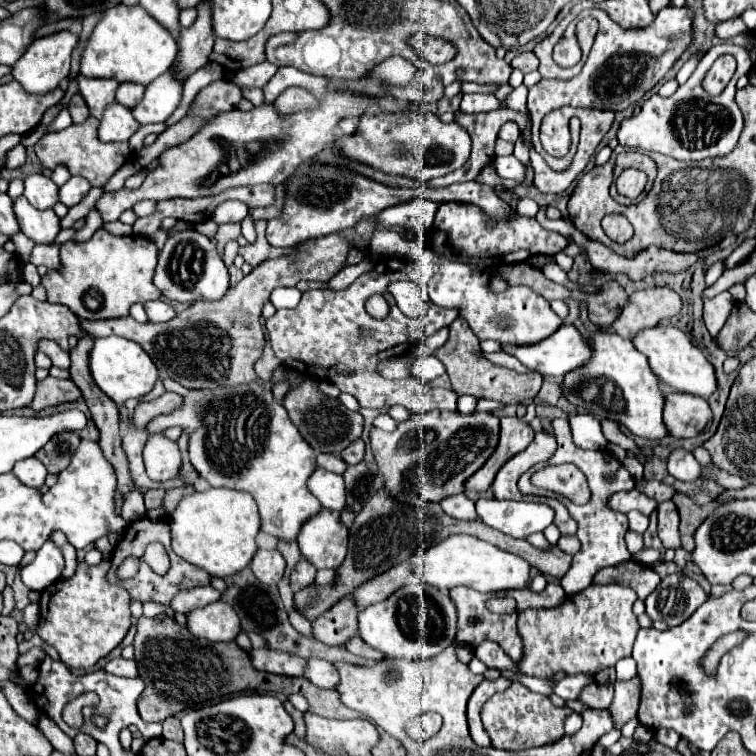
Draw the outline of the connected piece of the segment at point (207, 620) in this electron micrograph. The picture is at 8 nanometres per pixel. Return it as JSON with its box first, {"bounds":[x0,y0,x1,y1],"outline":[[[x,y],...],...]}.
{"bounds":[186,601,240,641],"outline":[[[224,601],[188,611],[186,621],[188,631],[194,637],[204,637],[208,641],[234,641],[240,633],[240,619],[236,611]]]}

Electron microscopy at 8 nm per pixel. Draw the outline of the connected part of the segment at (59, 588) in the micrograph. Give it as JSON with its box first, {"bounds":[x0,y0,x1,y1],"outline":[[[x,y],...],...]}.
{"bounds":[36,559,130,669],"outline":[[[102,559],[98,565],[78,563],[70,579],[58,579],[40,593],[40,621],[36,633],[42,641],[52,643],[60,655],[60,661],[70,669],[88,669],[106,657],[120,645],[128,633],[130,621],[130,595],[124,587],[108,583],[110,559]]]}

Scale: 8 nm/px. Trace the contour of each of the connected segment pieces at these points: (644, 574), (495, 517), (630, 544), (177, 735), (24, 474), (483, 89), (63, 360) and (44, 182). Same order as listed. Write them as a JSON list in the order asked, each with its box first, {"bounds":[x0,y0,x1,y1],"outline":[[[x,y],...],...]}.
[{"bounds":[594,561,660,599],"outline":[[[626,561],[614,567],[604,567],[602,571],[598,571],[598,575],[594,577],[594,583],[618,583],[624,587],[630,587],[632,591],[636,591],[638,599],[646,599],[660,583],[658,573],[652,567],[646,567],[642,563],[636,561]]]},{"bounds":[476,499,554,539],"outline":[[[478,499],[476,513],[488,527],[516,539],[544,531],[554,521],[554,509],[540,503]]]},{"bounds":[626,531,642,555],"outline":[[[628,531],[626,533],[626,547],[628,547],[628,551],[634,555],[634,553],[638,553],[640,549],[642,549],[642,535],[638,535],[636,531]]]},{"bounds":[162,717,184,741],"outline":[[[168,717],[162,725],[164,725],[164,733],[162,733],[164,739],[172,739],[172,741],[182,741],[184,739],[182,725],[180,725],[178,717]]]},{"bounds":[12,457,46,489],"outline":[[[30,457],[26,461],[20,461],[18,465],[14,465],[12,473],[24,483],[24,485],[30,485],[34,489],[42,487],[44,485],[44,479],[46,479],[46,467],[36,459],[36,457]]]},{"bounds":[462,83,500,93],"outline":[[[464,83],[462,93],[494,93],[500,85],[476,85],[476,83]]]},{"bounds":[40,341,70,369],"outline":[[[42,341],[42,343],[40,343],[40,351],[46,353],[56,367],[60,367],[60,369],[68,369],[68,367],[70,367],[70,353],[68,353],[68,351],[62,351],[62,349],[58,347],[58,343]]]},{"bounds":[24,175,58,209],"outline":[[[30,175],[24,179],[24,197],[36,209],[52,209],[58,203],[58,187],[50,177]]]}]

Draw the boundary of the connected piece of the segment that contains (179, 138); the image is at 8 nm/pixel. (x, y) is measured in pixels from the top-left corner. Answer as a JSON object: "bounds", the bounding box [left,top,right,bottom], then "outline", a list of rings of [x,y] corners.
{"bounds":[138,79,240,167],"outline":[[[222,79],[206,85],[196,95],[190,111],[182,121],[160,133],[150,147],[142,147],[142,151],[138,153],[138,163],[142,167],[150,165],[158,159],[158,155],[162,155],[162,151],[166,151],[166,147],[184,143],[186,139],[190,139],[190,135],[194,135],[194,131],[198,131],[198,127],[202,127],[202,123],[206,123],[206,119],[210,119],[210,115],[218,115],[218,111],[232,111],[240,103],[240,99],[240,87],[232,81]]]}

